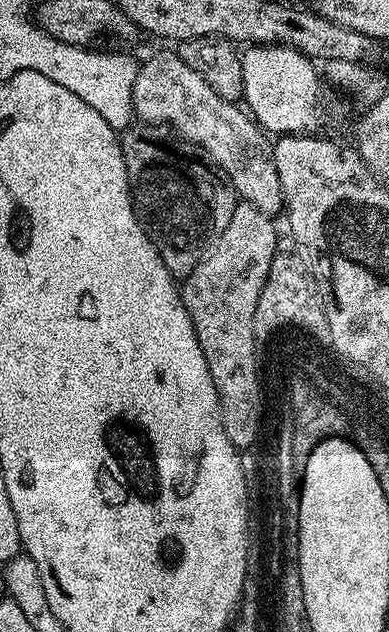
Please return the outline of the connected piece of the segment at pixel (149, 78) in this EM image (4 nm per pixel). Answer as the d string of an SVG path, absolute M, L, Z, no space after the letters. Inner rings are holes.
M173 50L162 51L139 66L132 97L135 116L141 122L165 125L201 147L209 162L230 178L241 202L256 205L256 209L271 217L283 210L282 186L267 132L238 103L216 97L208 81Z

